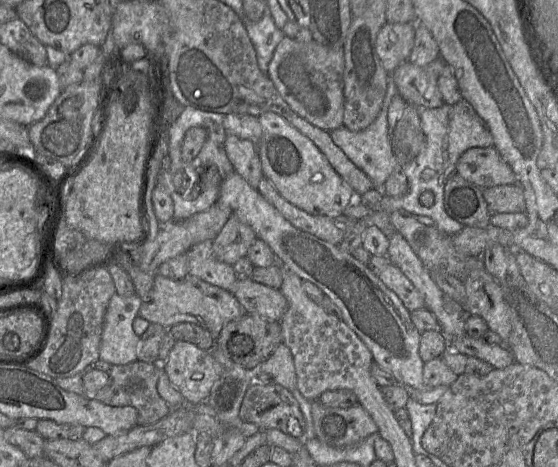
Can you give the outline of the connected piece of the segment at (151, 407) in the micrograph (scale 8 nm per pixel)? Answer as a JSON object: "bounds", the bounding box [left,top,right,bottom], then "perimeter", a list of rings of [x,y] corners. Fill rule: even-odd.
{"bounds":[55,359,172,425],"perimeter":[[[99,359],[89,364],[78,374],[67,378],[56,378],[55,382],[61,389],[90,400],[97,400],[114,407],[132,406],[138,412],[137,425],[150,425],[166,417],[172,410],[158,393],[159,376],[160,364],[136,360],[125,365],[115,365]],[[92,370],[106,372],[111,378],[111,385],[97,391],[86,391],[83,388],[82,378]]]}

